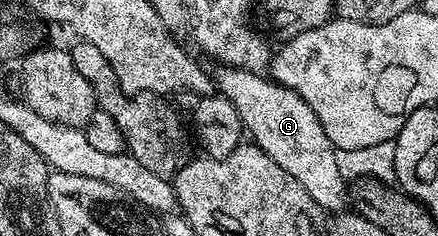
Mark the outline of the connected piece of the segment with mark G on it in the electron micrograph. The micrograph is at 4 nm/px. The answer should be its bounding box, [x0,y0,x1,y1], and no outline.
[214,66,350,214]

